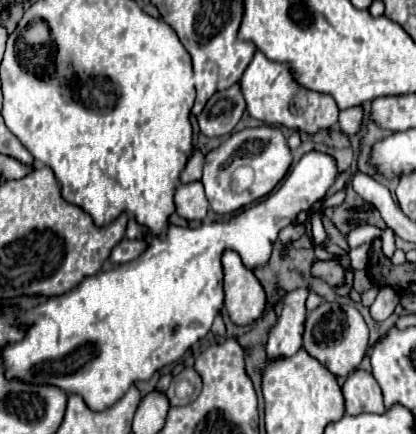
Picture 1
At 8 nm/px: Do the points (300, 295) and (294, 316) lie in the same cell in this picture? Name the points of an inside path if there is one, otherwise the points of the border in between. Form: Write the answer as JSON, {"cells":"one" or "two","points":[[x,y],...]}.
{"cells":"one","points":[[299,306]]}

